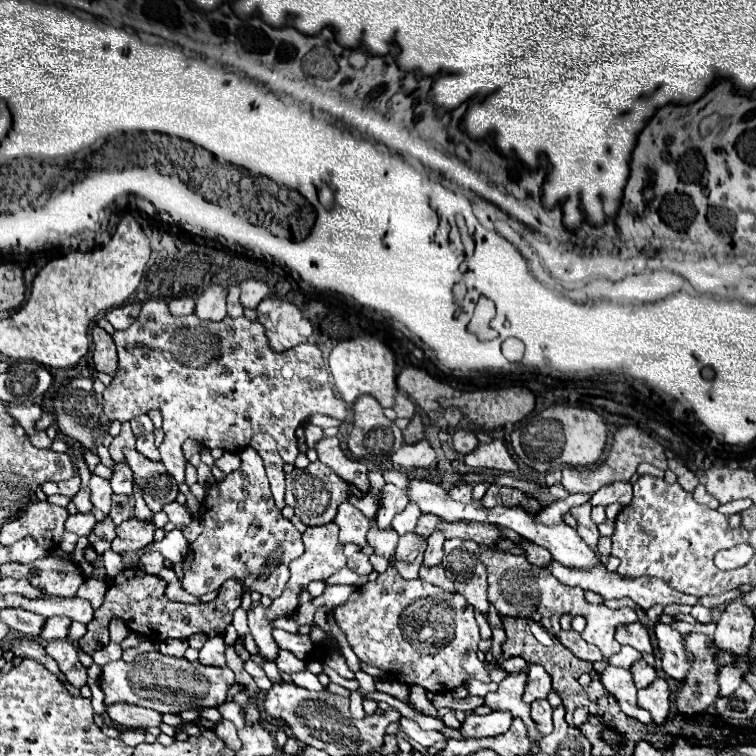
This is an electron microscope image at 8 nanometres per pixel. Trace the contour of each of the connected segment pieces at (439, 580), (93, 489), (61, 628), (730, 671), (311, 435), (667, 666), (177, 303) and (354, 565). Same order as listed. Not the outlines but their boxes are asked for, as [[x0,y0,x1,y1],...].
[[420,566,454,592],[90,476,112,514],[40,616,72,640],[718,658,750,696],[304,424,322,448],[654,624,692,680],[168,296,196,316],[344,544,372,576]]

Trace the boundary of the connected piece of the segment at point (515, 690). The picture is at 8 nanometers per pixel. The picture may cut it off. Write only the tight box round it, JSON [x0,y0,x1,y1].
[484,668,540,740]

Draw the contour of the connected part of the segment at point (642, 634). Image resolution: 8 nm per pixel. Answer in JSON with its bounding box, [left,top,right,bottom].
[616,622,652,654]

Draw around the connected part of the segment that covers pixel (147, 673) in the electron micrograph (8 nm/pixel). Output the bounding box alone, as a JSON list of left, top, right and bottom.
[100,646,260,714]

